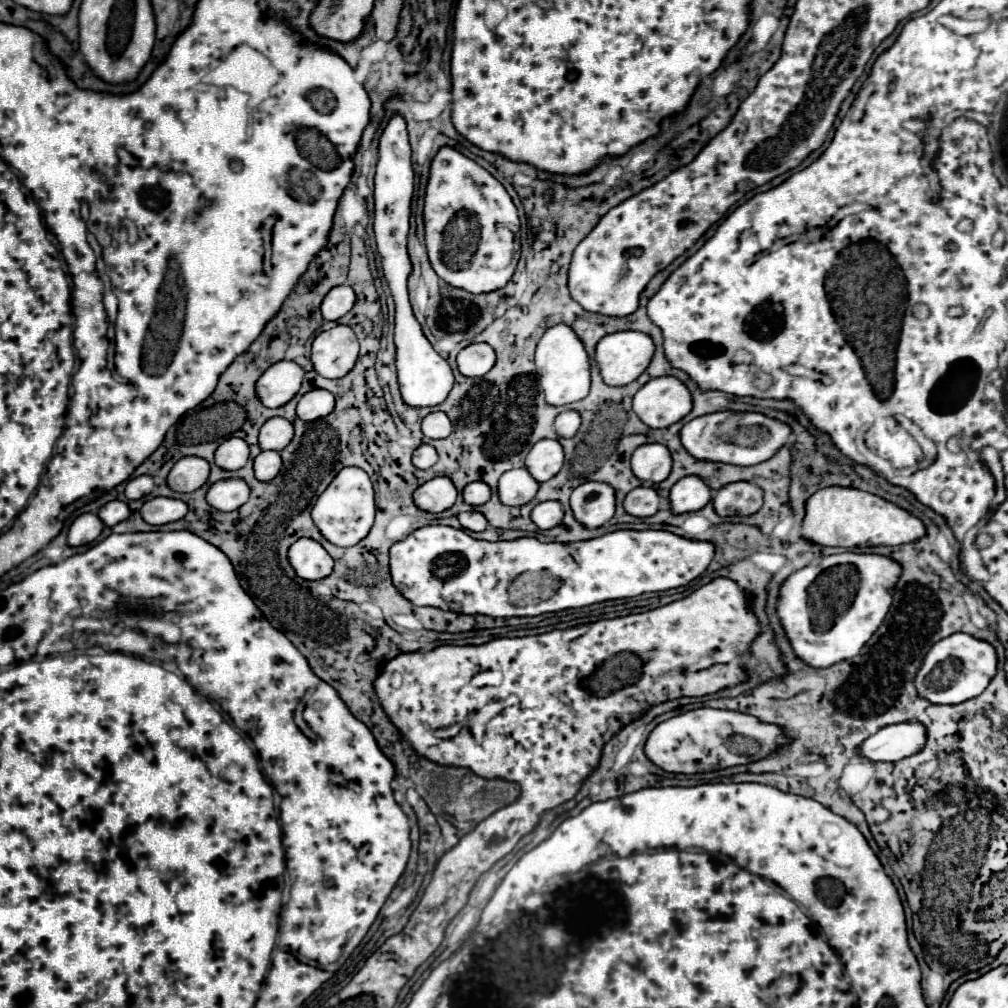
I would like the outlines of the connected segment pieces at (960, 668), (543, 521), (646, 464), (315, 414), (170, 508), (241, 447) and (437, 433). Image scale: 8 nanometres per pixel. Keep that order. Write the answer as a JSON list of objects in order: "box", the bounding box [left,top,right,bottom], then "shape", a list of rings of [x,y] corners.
[{"box":[914,634,996,704],"shape":[[[954,634],[938,640],[930,652],[926,652],[920,670],[916,672],[914,686],[918,696],[930,704],[960,704],[976,698],[984,692],[992,676],[996,674],[996,652],[988,642],[976,640],[970,634]]]},{"box":[532,500,562,530],"shape":[[[548,500],[548,502],[540,502],[534,506],[532,510],[532,522],[540,528],[540,530],[550,530],[554,526],[558,526],[562,522],[562,508],[556,500]]]},{"box":[632,444,672,484],"shape":[[[644,444],[632,454],[632,472],[642,482],[660,484],[668,478],[672,468],[672,456],[662,444]]]},{"box":[296,390,334,422],"shape":[[[310,390],[300,398],[296,406],[296,414],[304,422],[314,422],[318,418],[324,418],[332,410],[334,410],[334,396],[328,390]]]},{"box":[140,498,188,526],"shape":[[[152,498],[152,500],[144,502],[144,506],[140,510],[144,522],[148,522],[152,526],[176,522],[186,512],[188,512],[186,504],[182,500],[174,500],[174,498]]]},{"box":[216,438,248,470],"shape":[[[228,438],[216,448],[216,464],[222,470],[238,470],[248,462],[248,444],[242,438]]]},{"box":[422,412,452,438],"shape":[[[432,412],[422,420],[422,432],[428,438],[448,438],[452,432],[452,424],[444,412]]]}]

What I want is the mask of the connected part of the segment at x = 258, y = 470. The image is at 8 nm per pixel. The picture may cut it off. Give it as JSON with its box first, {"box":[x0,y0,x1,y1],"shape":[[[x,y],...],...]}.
{"box":[254,450,282,482],"shape":[[[274,450],[260,452],[260,454],[254,458],[254,474],[256,474],[256,478],[262,480],[262,482],[274,480],[276,474],[280,472],[280,466],[282,466],[280,454],[274,452]]]}

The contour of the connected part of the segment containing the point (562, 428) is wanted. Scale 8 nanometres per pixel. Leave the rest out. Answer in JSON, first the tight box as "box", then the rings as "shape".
{"box":[554,410,580,438],"shape":[[[568,410],[568,412],[562,412],[556,416],[556,422],[554,422],[554,428],[556,428],[556,434],[560,438],[572,438],[576,436],[578,428],[580,428],[580,414],[574,412],[574,410]]]}

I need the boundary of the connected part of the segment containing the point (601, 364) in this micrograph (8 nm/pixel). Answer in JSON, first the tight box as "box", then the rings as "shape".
{"box":[594,330,652,386],"shape":[[[626,330],[604,336],[596,344],[594,360],[608,386],[626,386],[648,368],[652,356],[652,338],[642,332]]]}

